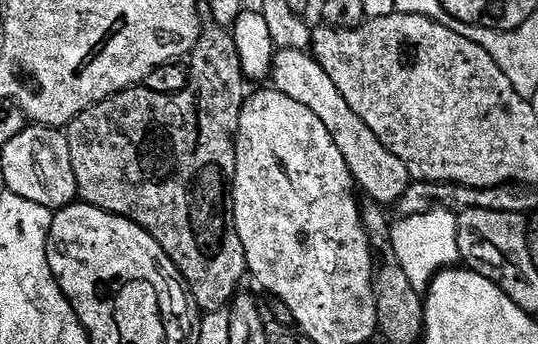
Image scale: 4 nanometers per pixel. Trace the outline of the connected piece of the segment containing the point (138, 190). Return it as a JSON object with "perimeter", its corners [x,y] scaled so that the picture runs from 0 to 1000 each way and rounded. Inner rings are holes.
{"perimeter":[[[390,70],[377,84],[368,108],[368,125],[349,160],[349,201],[353,230],[333,273],[283,273],[270,250],[249,250],[240,262],[225,262],[221,273],[208,276],[190,297],[165,308],[149,337],[132,349],[121,369],[119,387],[126,407],[126,442],[134,442],[134,500],[141,500],[141,535],[145,538],[145,576],[162,587],[165,599],[186,605],[203,622],[214,622],[225,634],[236,634],[240,645],[253,648],[316,750],[316,773],[338,794],[346,817],[344,840],[349,846],[359,887],[370,904],[420,901],[435,858],[444,846],[450,805],[459,805],[457,747],[454,744],[454,709],[446,709],[446,686],[435,660],[435,613],[431,608],[431,541],[435,503],[439,500],[439,442],[435,439],[435,390],[442,381],[442,340],[450,323],[450,305],[461,282],[461,230],[448,203],[446,160],[439,151],[439,125],[429,90],[422,78]]]}

